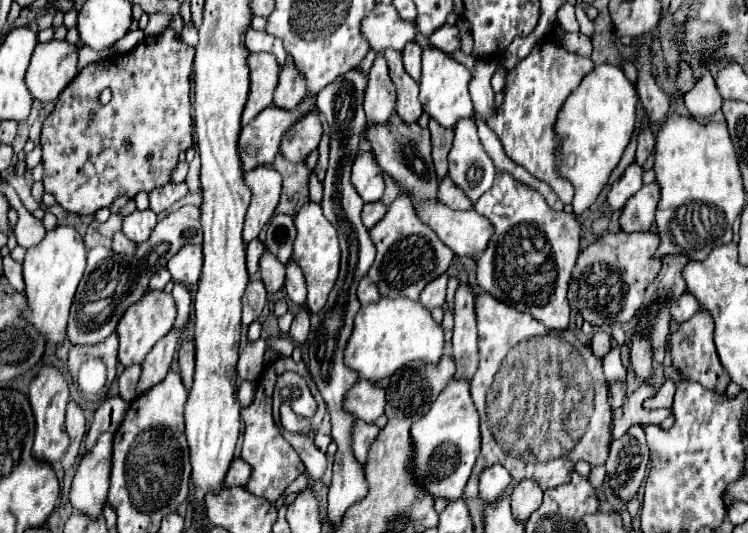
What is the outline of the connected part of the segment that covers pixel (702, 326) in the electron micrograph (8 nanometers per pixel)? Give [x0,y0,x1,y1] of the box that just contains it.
[668,309,730,393]

